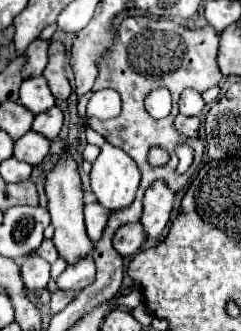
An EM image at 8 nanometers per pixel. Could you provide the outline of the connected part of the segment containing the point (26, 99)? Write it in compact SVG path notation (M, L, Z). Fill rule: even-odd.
M30 77L20 87L20 101L32 113L42 113L42 111L48 111L56 99L48 89L46 79Z

